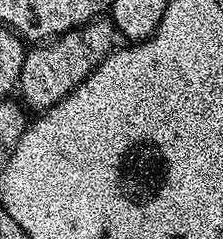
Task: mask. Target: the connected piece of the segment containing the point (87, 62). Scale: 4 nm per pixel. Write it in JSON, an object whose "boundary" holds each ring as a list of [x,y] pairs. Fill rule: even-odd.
{"boundary":[[[74,31],[62,33],[52,43],[44,47],[33,47],[26,52],[21,74],[17,77],[16,92],[21,92],[19,101],[26,110],[40,115],[59,103],[79,83],[85,81],[85,76],[95,71],[99,63],[103,63],[106,54],[93,41],[84,37],[84,32]],[[46,48],[46,49],[45,49]]]}

